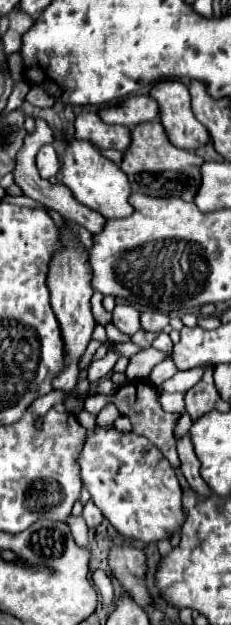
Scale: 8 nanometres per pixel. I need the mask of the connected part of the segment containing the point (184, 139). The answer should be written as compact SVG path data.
M180 79L156 83L150 95L158 101L160 121L176 147L194 151L208 143L208 129L194 117L188 87Z

